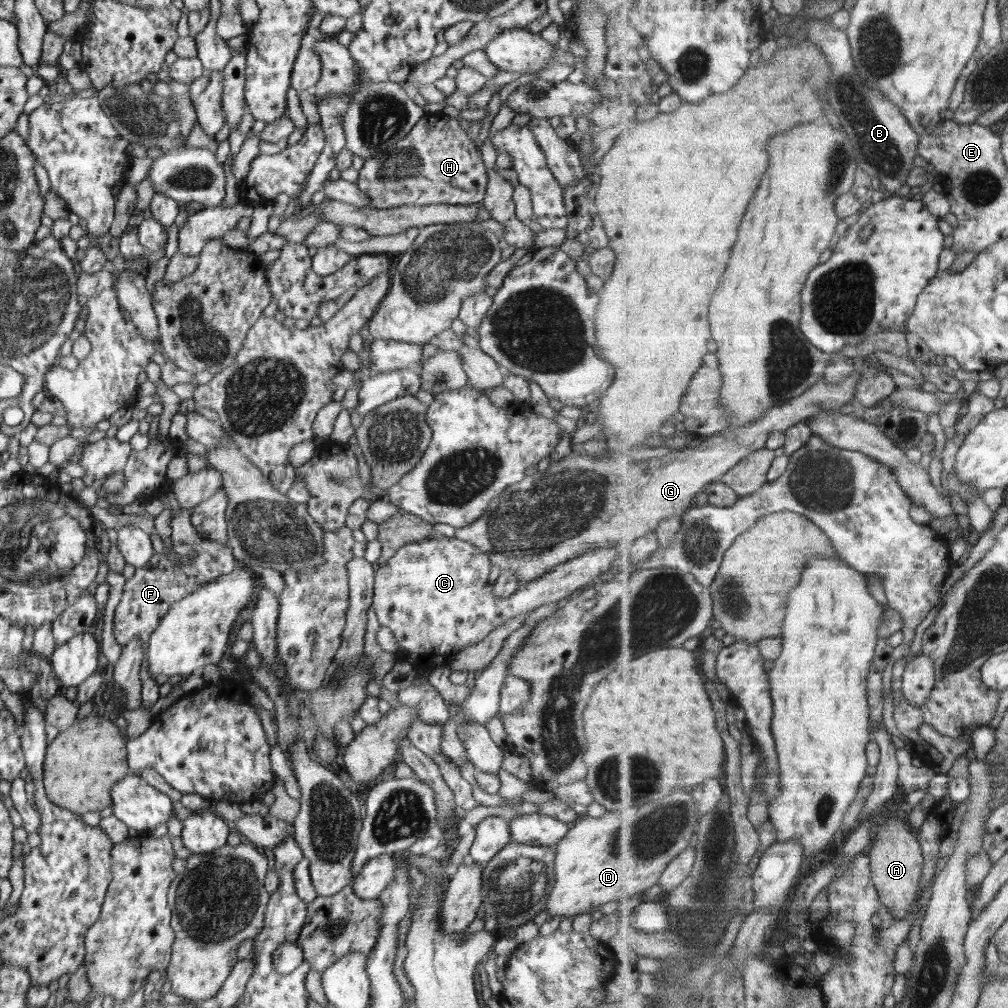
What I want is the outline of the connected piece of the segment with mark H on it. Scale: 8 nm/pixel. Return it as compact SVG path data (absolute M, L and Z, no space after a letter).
M444 112L426 113L410 132L384 153L366 160L358 170L356 186L371 198L370 206L379 209L399 206L422 206L429 204L476 204L481 202L487 189L487 168L475 142L469 137L466 127Z

